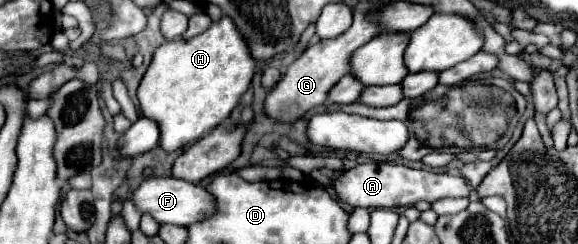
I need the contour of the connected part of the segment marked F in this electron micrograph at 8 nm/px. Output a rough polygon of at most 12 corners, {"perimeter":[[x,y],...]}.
{"perimeter":[[145,177],[127,199],[161,225],[213,211],[201,185]]}

